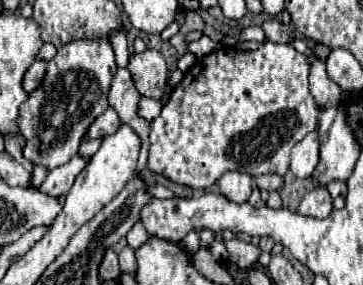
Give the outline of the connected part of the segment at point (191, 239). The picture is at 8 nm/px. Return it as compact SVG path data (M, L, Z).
M190 232L186 234L186 238L180 242L180 246L188 252L188 254L194 254L198 248L200 248L200 236L196 232Z

